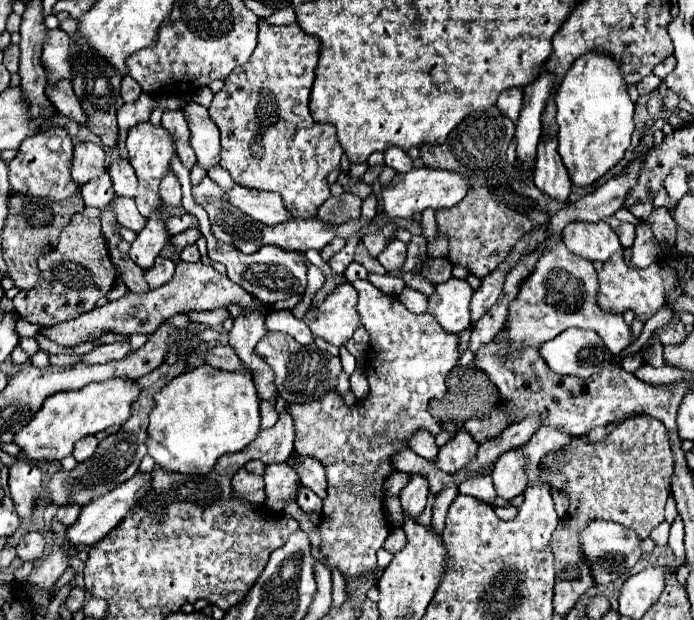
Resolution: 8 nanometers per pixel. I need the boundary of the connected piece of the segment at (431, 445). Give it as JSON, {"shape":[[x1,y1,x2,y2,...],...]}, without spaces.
{"shape":[[423,428,417,430,415,434,411,434,411,438,407,440,407,446,427,460,435,460,437,452,439,452,439,448,433,440,433,434,429,430,423,430]]}

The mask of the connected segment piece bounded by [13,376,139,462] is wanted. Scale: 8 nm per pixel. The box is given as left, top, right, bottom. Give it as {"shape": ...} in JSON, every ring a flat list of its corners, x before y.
{"shape":[[109,378,103,382,91,382,79,390,59,392,43,402,43,408,35,418,15,434,13,442,21,448,21,454,31,462,35,460,61,460,73,452,77,440,97,434,109,426,121,426,131,416,131,404,139,396,139,386,131,378]]}

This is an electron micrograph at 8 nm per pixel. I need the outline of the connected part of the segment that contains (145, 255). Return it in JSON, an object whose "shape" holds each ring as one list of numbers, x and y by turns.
{"shape":[[161,210,155,212,151,218,147,218,145,228,137,234,135,242,131,244,129,250,129,258,143,270,153,268,155,258,159,256,161,248,167,244,167,230,165,230,165,218,167,214,163,214]]}

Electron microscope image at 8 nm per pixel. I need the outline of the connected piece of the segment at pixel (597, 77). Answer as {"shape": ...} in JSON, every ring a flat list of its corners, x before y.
{"shape":[[599,50,579,56,555,90,555,106,559,124,559,154,569,170,571,182,575,186,591,186,623,158,635,130,635,106,627,94,627,84,613,56]]}

